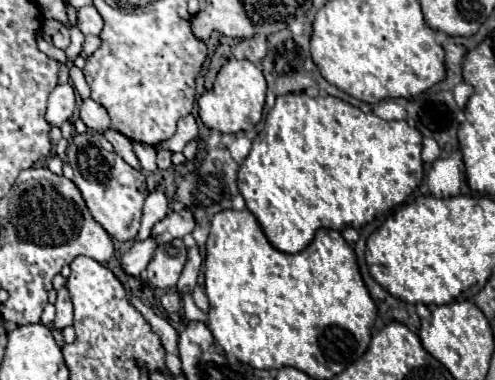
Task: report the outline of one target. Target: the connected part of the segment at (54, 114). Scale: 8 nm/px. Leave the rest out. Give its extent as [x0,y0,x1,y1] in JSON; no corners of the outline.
[46,84,76,126]

